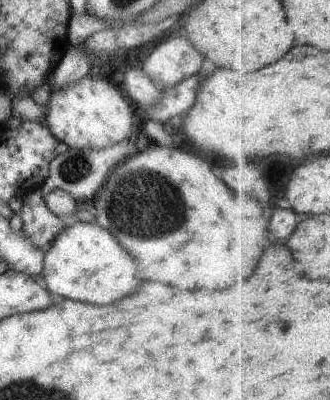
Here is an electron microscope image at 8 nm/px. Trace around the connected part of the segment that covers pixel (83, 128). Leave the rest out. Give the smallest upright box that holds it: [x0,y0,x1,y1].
[44,75,136,150]

